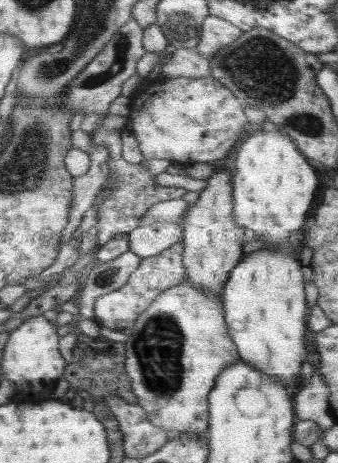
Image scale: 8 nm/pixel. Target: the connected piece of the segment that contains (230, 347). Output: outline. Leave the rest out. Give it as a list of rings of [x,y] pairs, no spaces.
[[[183,279],[179,285],[162,291],[149,307],[134,322],[133,333],[125,344],[125,372],[132,381],[132,390],[138,405],[147,413],[147,419],[155,426],[165,429],[171,437],[181,433],[195,433],[205,436],[208,429],[208,395],[217,375],[235,359],[238,350],[229,336],[222,297],[209,295],[209,291],[195,289],[191,281]]]

